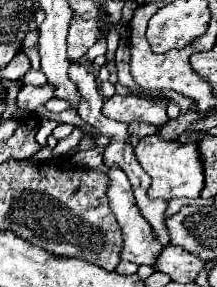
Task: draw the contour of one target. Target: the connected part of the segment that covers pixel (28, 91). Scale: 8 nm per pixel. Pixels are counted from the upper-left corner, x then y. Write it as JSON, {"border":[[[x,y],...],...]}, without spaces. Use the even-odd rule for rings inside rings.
{"border":[[[49,83],[43,87],[25,85],[17,95],[17,105],[27,111],[35,111],[43,103],[47,103],[51,97],[53,97],[53,85],[49,85]]]}

